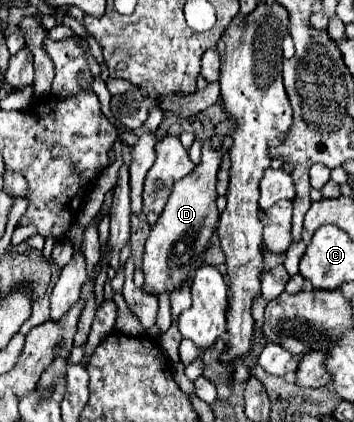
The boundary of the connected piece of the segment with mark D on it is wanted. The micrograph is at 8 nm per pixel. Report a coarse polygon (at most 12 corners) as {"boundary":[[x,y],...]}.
{"boundary":[[222,152],[178,184],[146,240],[146,294],[178,290],[216,230]]}

